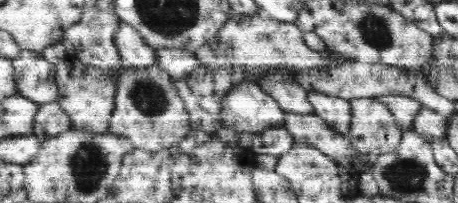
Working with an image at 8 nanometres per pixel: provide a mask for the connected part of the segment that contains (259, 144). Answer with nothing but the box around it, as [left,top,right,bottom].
[250,127,295,157]

